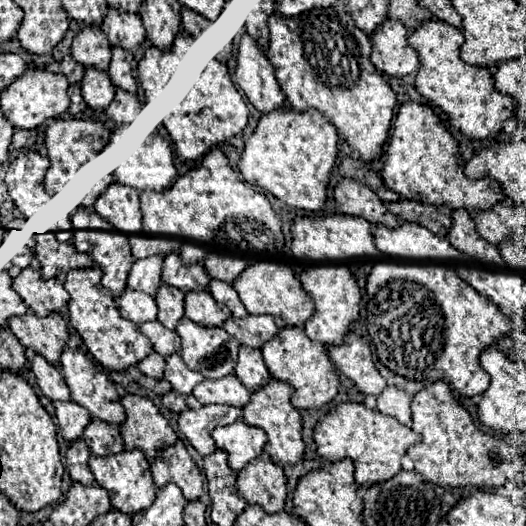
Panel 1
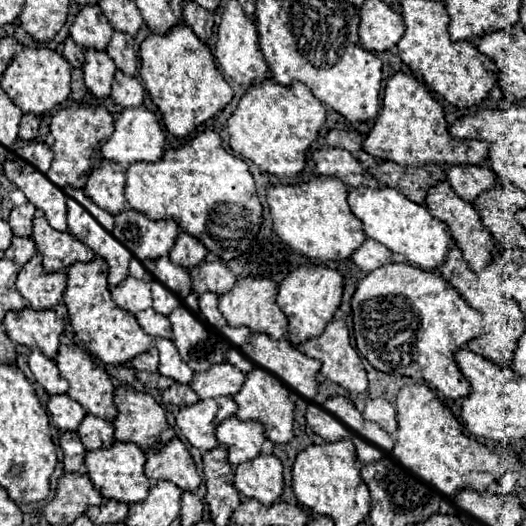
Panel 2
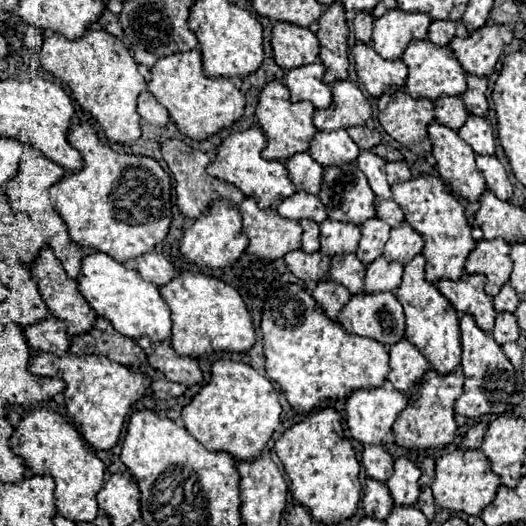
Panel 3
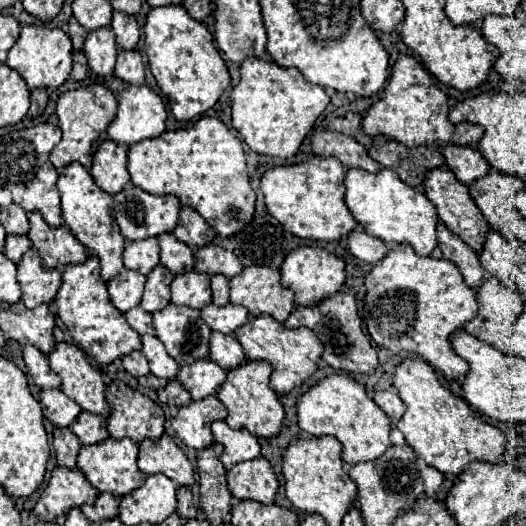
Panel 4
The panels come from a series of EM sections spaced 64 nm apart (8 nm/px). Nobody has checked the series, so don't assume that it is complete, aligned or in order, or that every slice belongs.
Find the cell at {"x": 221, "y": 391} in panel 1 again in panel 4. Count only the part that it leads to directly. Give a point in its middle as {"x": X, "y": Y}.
{"x": 202, "y": 380}

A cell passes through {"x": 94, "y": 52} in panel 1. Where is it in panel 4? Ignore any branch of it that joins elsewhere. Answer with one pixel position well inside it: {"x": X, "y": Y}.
{"x": 92, "y": 9}

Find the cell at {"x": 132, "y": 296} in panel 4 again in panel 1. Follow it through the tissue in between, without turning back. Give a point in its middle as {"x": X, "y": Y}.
{"x": 136, "y": 308}

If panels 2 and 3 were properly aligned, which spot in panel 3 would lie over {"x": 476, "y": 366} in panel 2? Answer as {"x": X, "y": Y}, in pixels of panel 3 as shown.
{"x": 54, "y": 147}

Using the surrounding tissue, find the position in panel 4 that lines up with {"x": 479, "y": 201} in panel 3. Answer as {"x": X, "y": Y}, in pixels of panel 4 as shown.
{"x": 54, "y": 346}

